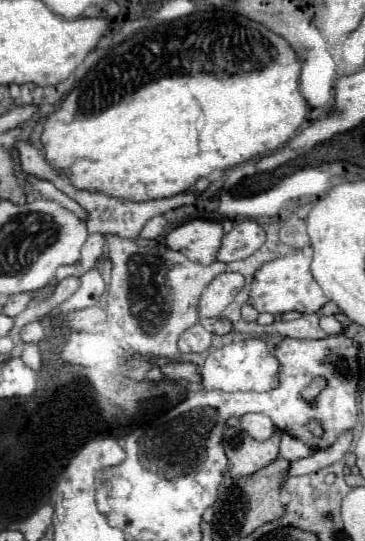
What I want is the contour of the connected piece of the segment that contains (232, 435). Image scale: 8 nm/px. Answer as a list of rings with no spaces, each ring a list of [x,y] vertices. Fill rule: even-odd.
[[[227,428],[223,436],[223,446],[229,460],[225,474],[231,478],[241,478],[273,462],[279,456],[279,438],[281,432],[265,442],[257,442],[241,428]]]

